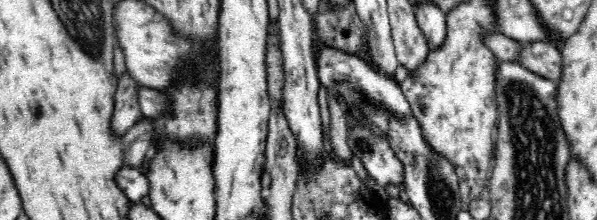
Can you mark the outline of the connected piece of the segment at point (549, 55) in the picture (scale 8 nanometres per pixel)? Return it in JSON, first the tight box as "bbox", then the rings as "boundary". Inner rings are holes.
{"bbox":[516,41,562,80],"boundary":[[[519,41],[519,45],[516,62],[521,66],[548,80],[561,78],[562,56],[553,43]]]}

